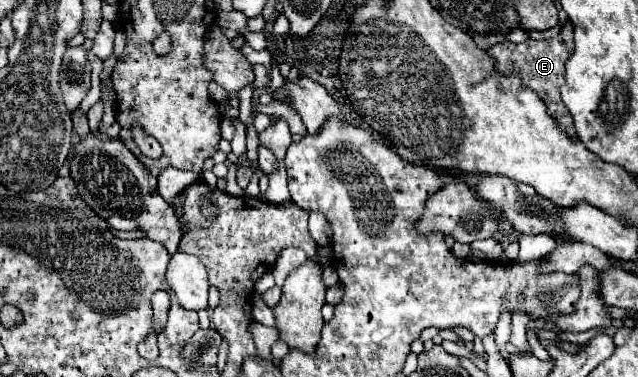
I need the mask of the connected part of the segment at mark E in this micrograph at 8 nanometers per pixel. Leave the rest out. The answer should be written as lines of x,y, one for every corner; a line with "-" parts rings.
567,21
567,23
563,23
563,29
559,31
559,35
553,39
543,39
543,41
527,39
527,41
517,43
517,45
503,41
503,43
493,45
489,49
489,55
497,61
497,69
501,73
515,73
523,79
523,83
527,87
535,89
535,93
547,105
549,113
559,121
559,125
563,125
563,131
567,131
571,137
577,137
575,127
573,127
573,119
571,119
571,115
569,115
569,111
567,111
567,107
559,95
559,89
565,83
565,61
569,59
571,51
573,51
573,27

